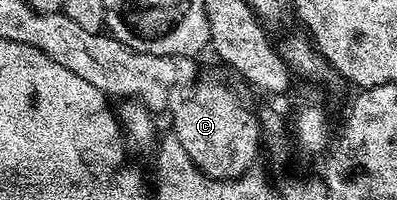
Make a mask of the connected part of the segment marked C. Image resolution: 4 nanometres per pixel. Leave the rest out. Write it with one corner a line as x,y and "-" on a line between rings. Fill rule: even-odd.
205,80
177,109
174,107
171,130
179,138
183,150
187,150
191,162
197,164
200,172
206,172
216,180
236,180
254,167
253,159
257,156
257,147
262,147
263,133
256,111
245,105
245,100
233,88
224,88
217,80

